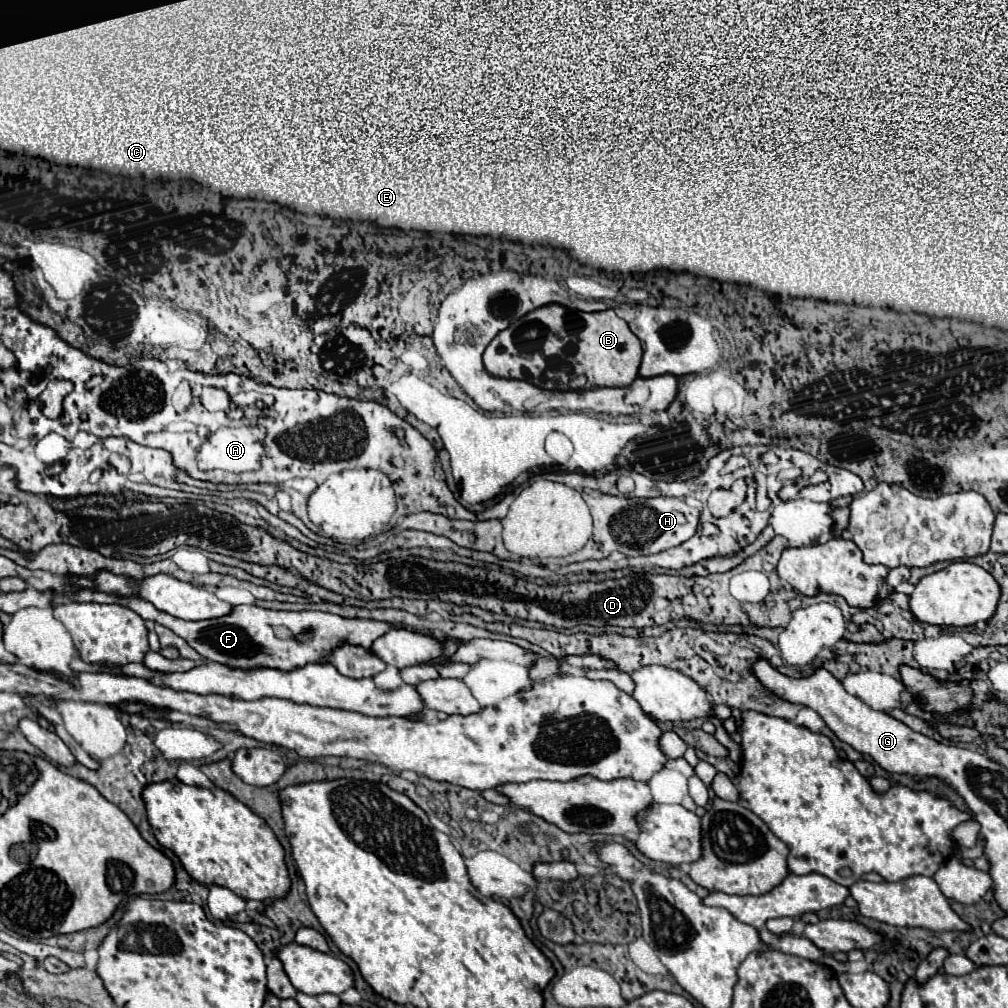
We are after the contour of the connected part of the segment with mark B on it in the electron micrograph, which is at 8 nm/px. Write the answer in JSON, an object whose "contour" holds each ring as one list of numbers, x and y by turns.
{"contour":[[561,305,539,307,501,331,485,349,485,369,501,379,527,379,547,391,569,391,577,377,585,377,583,389,627,387,637,379,641,341,615,311,581,313]]}

